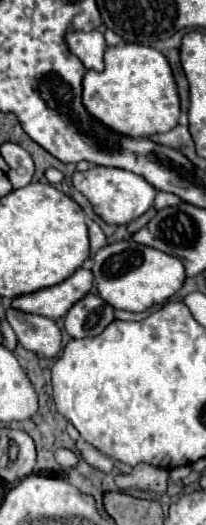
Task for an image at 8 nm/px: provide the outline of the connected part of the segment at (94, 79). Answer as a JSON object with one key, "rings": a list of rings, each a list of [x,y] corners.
{"rings":[[[123,43],[115,47],[107,47],[105,51],[105,69],[103,71],[87,71],[83,77],[83,105],[91,117],[95,117],[105,127],[127,135],[127,137],[149,137],[155,133],[165,133],[177,127],[179,119],[179,97],[171,67],[165,55],[153,47]]]}

